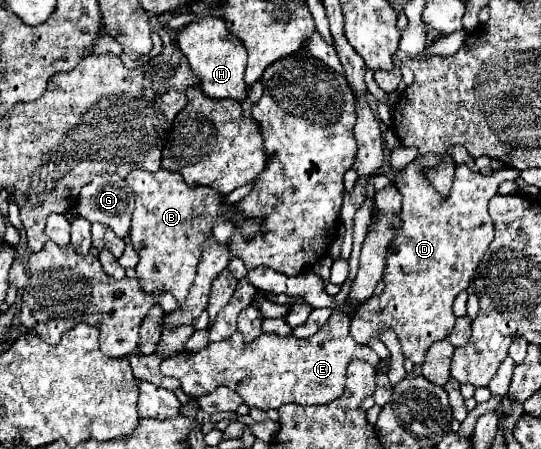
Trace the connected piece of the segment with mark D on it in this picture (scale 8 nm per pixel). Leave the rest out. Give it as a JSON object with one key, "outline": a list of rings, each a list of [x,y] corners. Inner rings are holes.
{"outline":[[[435,155],[417,157],[395,177],[403,195],[403,225],[387,251],[387,267],[383,273],[385,289],[379,297],[383,307],[377,307],[377,297],[371,297],[351,319],[351,335],[361,345],[371,337],[377,337],[381,327],[393,327],[403,355],[415,365],[423,363],[431,343],[447,339],[451,327],[455,327],[457,317],[451,309],[453,299],[457,293],[467,289],[469,281],[473,281],[475,267],[493,241],[493,223],[487,213],[487,203],[497,193],[499,183],[517,179],[519,175],[519,171],[505,167],[495,171],[491,177],[485,177],[465,165],[457,165],[451,193],[441,197],[421,173],[421,169],[437,163],[439,159]]]}

